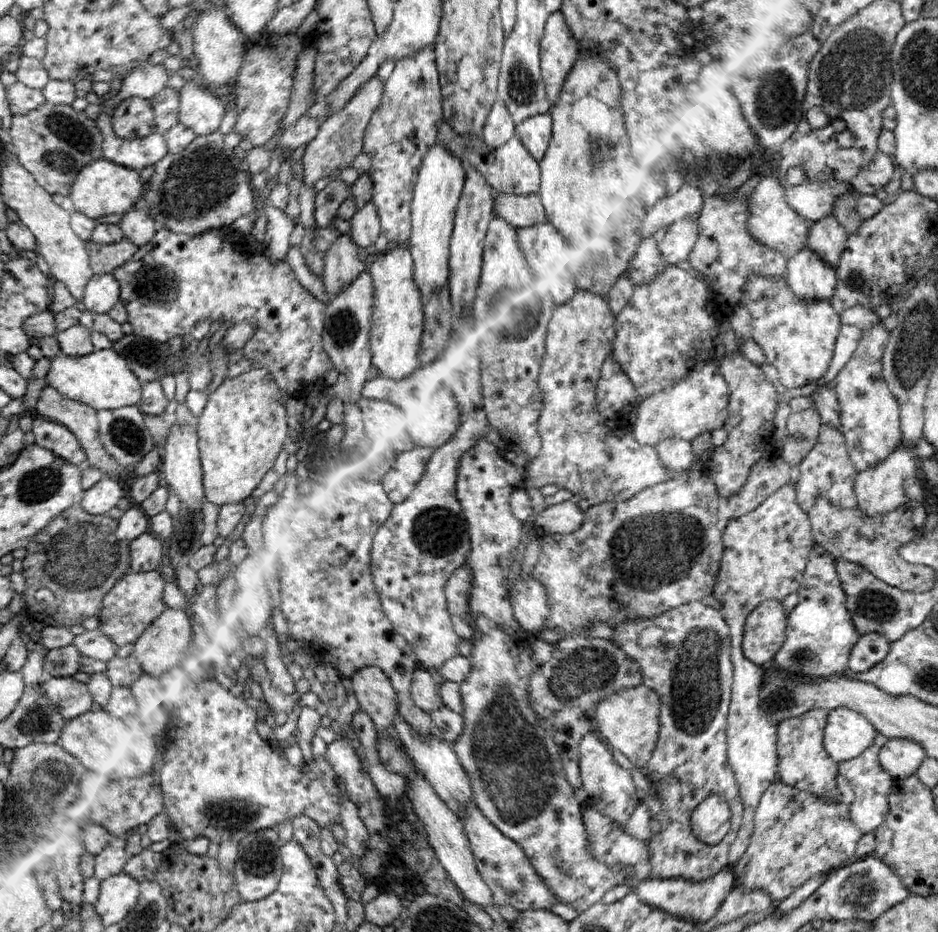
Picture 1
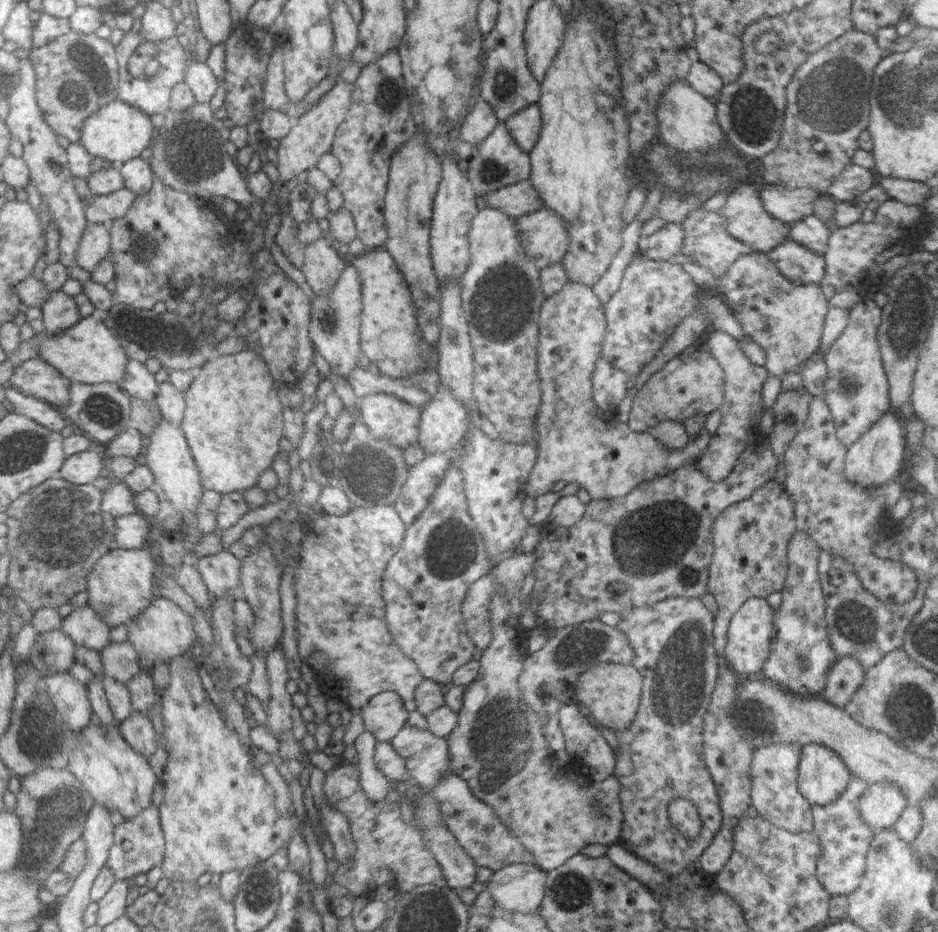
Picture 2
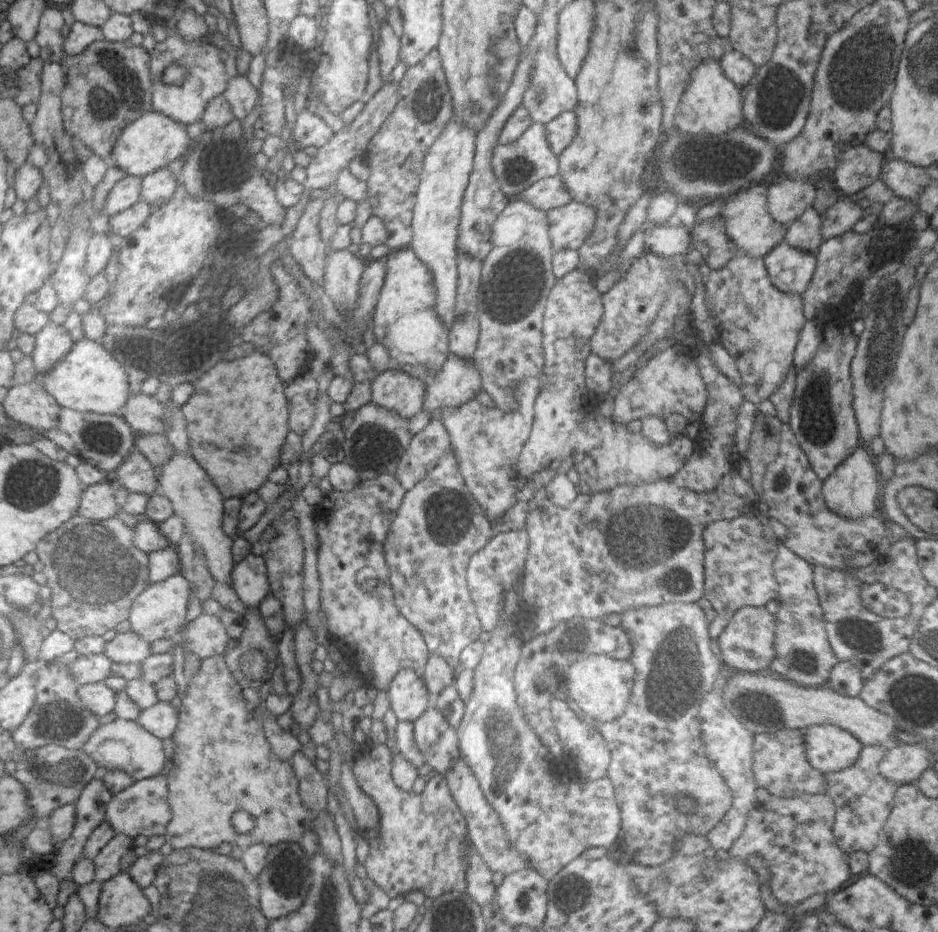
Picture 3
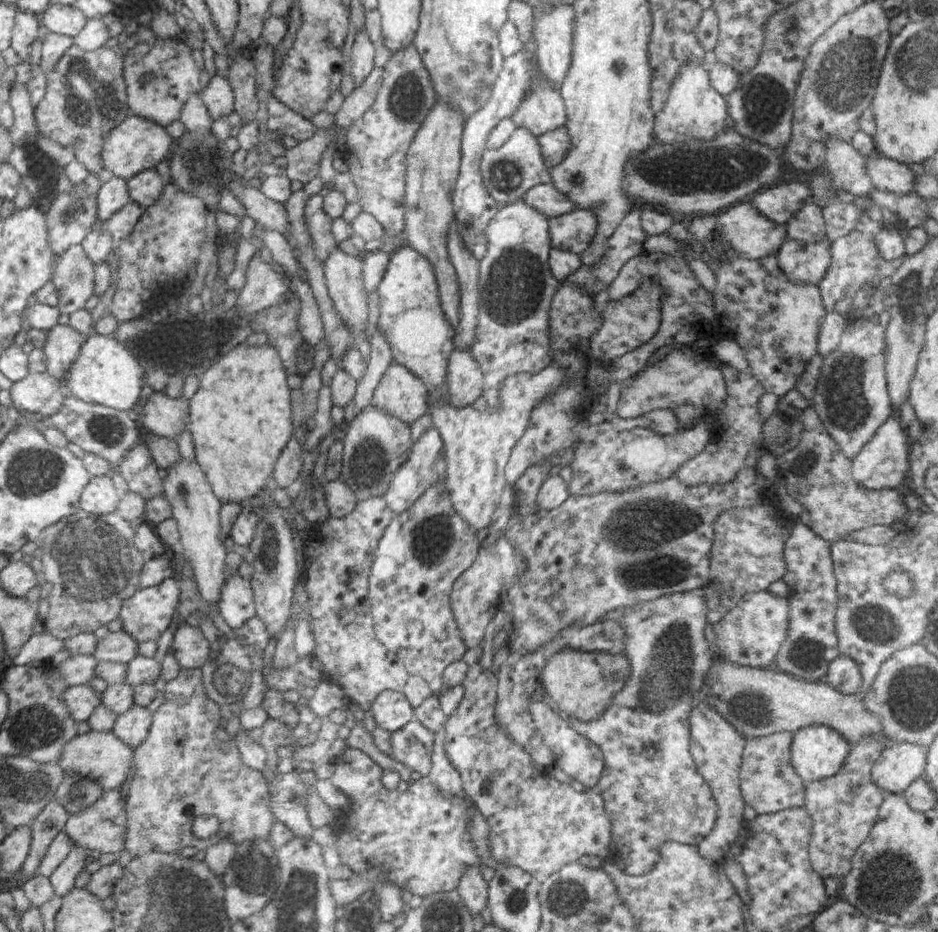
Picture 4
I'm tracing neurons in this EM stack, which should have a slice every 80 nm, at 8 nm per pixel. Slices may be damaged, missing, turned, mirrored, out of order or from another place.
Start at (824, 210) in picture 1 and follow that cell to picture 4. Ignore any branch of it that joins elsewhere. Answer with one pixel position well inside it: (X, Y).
(779, 203)

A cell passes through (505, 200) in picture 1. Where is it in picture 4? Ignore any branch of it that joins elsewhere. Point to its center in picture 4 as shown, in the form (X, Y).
(547, 199)

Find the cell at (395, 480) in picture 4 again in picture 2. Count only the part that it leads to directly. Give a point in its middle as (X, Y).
(421, 481)

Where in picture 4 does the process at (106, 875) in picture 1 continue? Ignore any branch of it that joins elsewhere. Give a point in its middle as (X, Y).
(65, 877)

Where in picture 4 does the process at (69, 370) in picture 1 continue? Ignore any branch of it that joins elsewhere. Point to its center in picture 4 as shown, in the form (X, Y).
(106, 375)

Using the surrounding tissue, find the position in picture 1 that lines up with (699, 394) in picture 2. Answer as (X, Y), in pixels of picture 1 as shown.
(703, 409)

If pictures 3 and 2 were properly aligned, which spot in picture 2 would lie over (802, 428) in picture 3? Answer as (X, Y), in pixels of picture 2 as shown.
(829, 390)

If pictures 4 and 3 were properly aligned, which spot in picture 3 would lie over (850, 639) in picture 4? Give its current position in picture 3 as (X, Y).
(842, 651)

